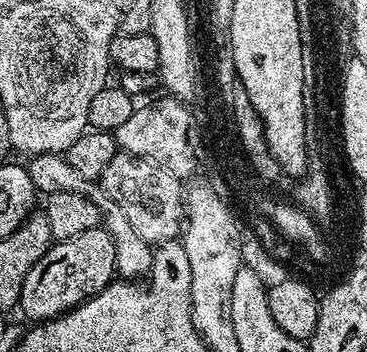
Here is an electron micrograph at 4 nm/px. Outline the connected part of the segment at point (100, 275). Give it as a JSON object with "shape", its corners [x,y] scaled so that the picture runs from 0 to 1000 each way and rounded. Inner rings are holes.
{"shape":[[[286,645],[229,656],[229,668],[207,668],[207,679],[147,685],[120,736],[109,736],[109,747],[76,770],[76,793],[65,793],[65,827],[49,852],[54,889],[84,901],[93,918],[166,901],[302,807],[316,787],[313,747],[316,702]]]}

